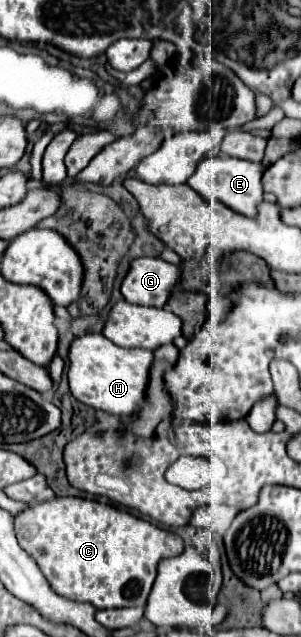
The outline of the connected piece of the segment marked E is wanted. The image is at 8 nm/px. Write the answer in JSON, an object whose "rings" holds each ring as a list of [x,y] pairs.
{"rings":[[[216,155],[216,157],[202,159],[186,183],[194,191],[204,195],[206,199],[216,199],[216,201],[224,203],[226,207],[230,207],[236,213],[242,213],[246,217],[256,217],[258,205],[264,201],[264,197],[262,197],[264,191],[262,191],[262,181],[260,181],[262,173],[264,173],[264,165],[244,161],[244,159],[226,157],[226,155]]]}

